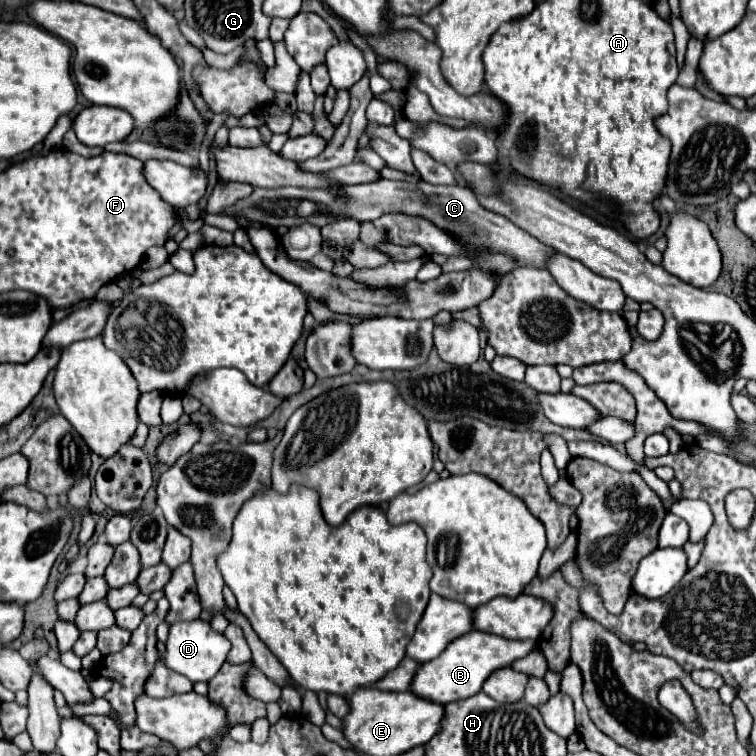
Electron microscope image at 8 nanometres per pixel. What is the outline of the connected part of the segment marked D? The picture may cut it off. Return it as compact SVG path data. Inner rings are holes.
M190 620L190 622L176 622L170 626L170 636L166 640L166 656L164 662L178 674L184 674L192 682L208 682L220 666L226 662L226 654L230 652L230 640L222 632L216 632L210 622L206 620Z

